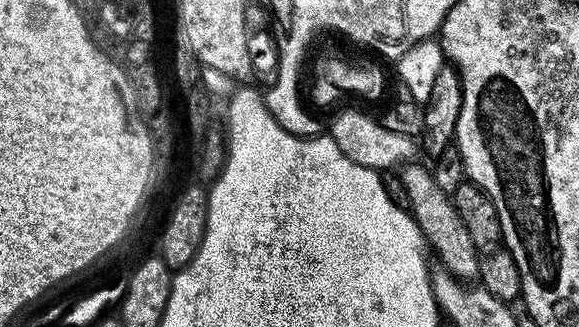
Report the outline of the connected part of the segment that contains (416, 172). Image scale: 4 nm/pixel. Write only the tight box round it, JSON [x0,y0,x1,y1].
[400,161,479,279]

